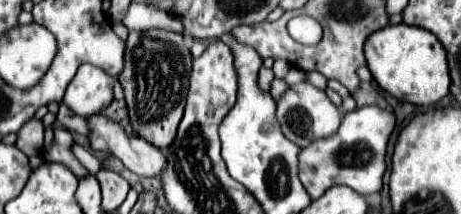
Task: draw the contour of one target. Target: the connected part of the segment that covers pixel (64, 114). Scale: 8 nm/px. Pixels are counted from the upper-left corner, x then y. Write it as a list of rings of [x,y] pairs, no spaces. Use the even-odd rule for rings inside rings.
[[[62,101],[59,103],[59,111],[56,119],[61,126],[70,131],[78,132],[87,137],[90,134],[87,120],[73,114]]]

